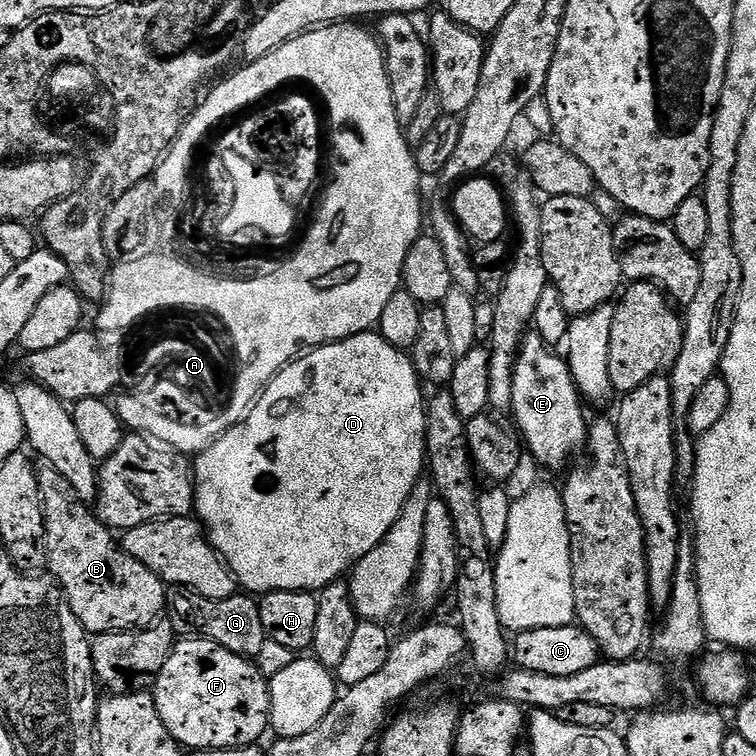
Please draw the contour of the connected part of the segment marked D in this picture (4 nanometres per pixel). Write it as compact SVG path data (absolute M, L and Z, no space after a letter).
M379 331L363 332L345 340L335 340L333 344L313 347L292 363L287 364L264 387L264 393L256 400L240 423L231 425L224 436L220 436L210 447L195 457L195 515L208 541L212 543L217 554L224 559L241 589L252 594L278 590L319 593L320 589L341 579L345 574L351 573L354 565L362 558L366 558L366 554L370 554L370 550L374 550L374 546L378 546L382 538L386 538L390 526L398 522L398 514L402 514L402 506L406 506L414 486L426 472L424 450L426 392L423 390L425 391L422 381L416 374L415 366L412 365L411 355L407 351L390 346L390 342L380 337Z

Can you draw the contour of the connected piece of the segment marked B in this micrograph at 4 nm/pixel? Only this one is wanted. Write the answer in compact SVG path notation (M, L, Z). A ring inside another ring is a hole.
M47 466L41 467L36 473L38 478L38 490L40 491L40 501L42 502L42 514L44 515L44 547L46 553L46 568L47 571L52 571L51 579L59 584L61 593L70 606L72 616L78 618L78 622L84 627L85 633L91 634L93 637L105 636L107 632L135 632L141 628L153 627L161 619L162 613L166 608L166 585L160 579L158 574L154 574L146 566L142 566L142 562L138 562L130 554L124 552L123 547L118 543L108 525L100 521L99 516L85 501L78 498L78 494L70 486L70 482L66 482L66 478L62 478L62 474L58 474L58 470Z

